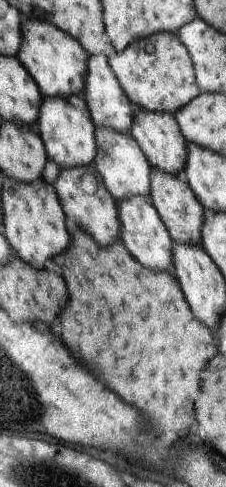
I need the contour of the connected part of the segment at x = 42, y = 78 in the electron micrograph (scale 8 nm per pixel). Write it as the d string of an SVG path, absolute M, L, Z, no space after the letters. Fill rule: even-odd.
M23 16L22 44L17 58L38 83L45 97L66 97L84 94L89 70L89 54L82 44L41 17Z

